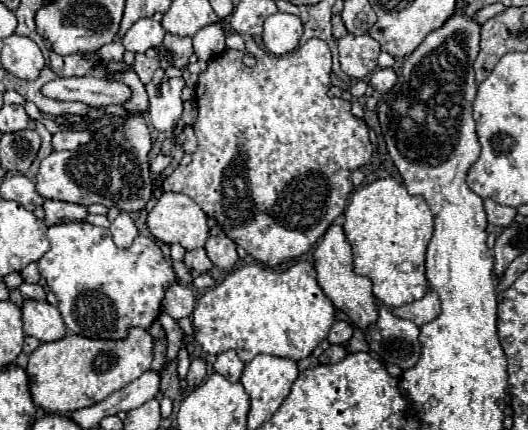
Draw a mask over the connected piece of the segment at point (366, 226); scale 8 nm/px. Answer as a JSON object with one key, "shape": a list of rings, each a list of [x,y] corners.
{"shape":[[[393,178],[375,180],[351,196],[343,224],[353,248],[353,270],[373,282],[373,296],[389,306],[411,304],[425,296],[425,250],[433,236],[433,214],[423,196],[411,196]]]}

